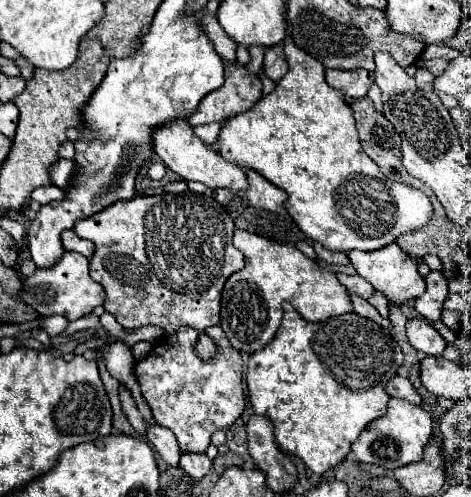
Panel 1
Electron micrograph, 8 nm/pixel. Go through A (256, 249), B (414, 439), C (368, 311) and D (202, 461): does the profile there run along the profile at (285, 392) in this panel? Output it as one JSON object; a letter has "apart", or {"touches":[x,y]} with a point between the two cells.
{"A":{"touches":[301,317]},"B":{"touches":[368,423]},"C":{"touches":[371,319]},"D":"apart"}

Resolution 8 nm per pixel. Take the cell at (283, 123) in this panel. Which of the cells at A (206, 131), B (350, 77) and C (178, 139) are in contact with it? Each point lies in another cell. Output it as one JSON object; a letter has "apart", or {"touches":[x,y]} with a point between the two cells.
{"A":{"touches":[219,130]},"B":{"touches":[334,88]},"C":{"touches":[230,161]}}

